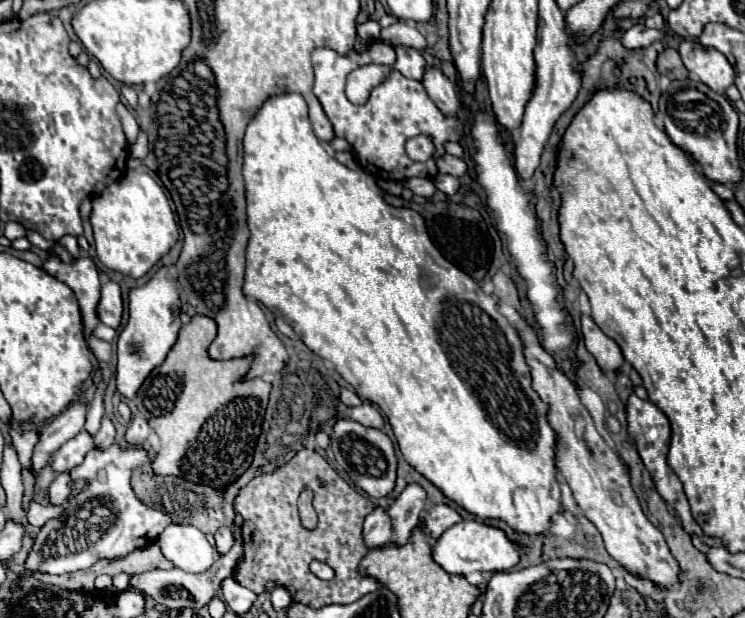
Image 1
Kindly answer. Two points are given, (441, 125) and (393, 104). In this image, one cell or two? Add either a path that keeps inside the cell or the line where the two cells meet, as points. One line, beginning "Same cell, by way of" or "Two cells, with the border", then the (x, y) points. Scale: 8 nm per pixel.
Same cell, by way of (430, 116), (414, 112)

